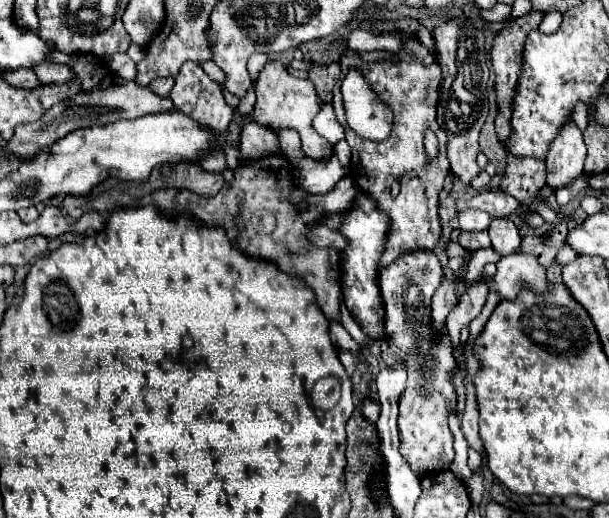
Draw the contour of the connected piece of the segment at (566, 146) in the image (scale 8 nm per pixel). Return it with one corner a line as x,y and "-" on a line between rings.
571,125
567,129
561,129
559,137
551,143
549,155
547,155
547,185
557,191
573,183
577,177
583,175
583,163
585,163
585,143
581,131

